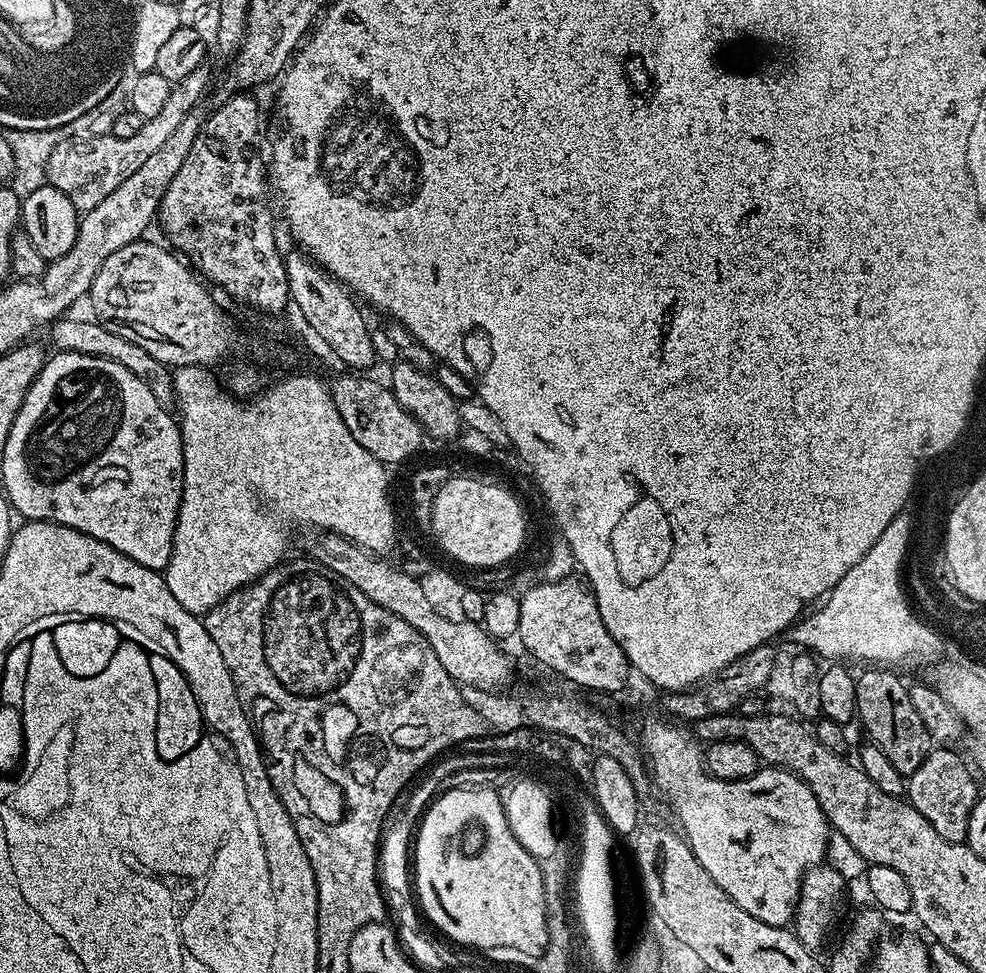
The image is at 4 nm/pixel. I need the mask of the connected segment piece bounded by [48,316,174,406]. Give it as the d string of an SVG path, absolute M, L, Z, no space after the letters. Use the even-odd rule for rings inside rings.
M61 317L59 320L53 321L49 327L48 331L50 331L52 342L55 345L54 348L57 351L110 358L111 361L126 366L126 370L130 370L130 374L134 374L134 378L142 378L142 382L146 382L147 388L150 389L150 394L154 394L154 398L158 398L160 404L168 406L173 403L172 372L167 364L158 362L153 355L147 354L142 347L135 346L134 342L129 342L121 335L106 330L95 320L88 319L88 321L70 317Z

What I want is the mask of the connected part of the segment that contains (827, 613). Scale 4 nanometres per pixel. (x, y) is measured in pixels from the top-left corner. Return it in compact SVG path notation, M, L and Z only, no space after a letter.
M892 519L890 526L886 526L886 530L882 530L882 534L878 538L878 542L874 542L874 546L870 546L870 550L866 554L866 558L862 558L862 562L858 562L858 566L850 566L850 570L846 570L846 578L842 578L842 582L838 582L838 586L834 586L831 592L831 599L822 610L818 610L816 614L803 618L799 621L798 628L804 631L804 637L801 638L801 649L814 649L817 657L823 658L828 662L849 662L848 660L872 660L868 662L906 662L908 660L920 660L928 662L937 659L936 651L940 648L939 636L931 632L918 617L912 613L913 605L910 603L909 597L906 595L904 585L896 584L896 567L899 564L900 554L904 550L904 541L908 535L907 520Z

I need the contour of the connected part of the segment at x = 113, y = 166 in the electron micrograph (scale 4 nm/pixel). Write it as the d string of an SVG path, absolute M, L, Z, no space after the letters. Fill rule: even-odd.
M207 63L200 64L196 70L186 74L186 78L179 80L178 86L171 89L168 99L163 103L162 110L145 119L142 130L138 130L138 134L131 138L118 140L111 134L91 135L85 140L74 138L55 144L46 161L47 183L62 190L66 198L74 202L77 213L94 210L94 206L98 206L102 198L118 190L118 186L122 186L122 182L126 182L126 178L130 178L130 174L134 174L138 166L143 166L164 145L166 138L170 138L170 134L178 130L178 122L182 122L182 118L186 118L186 114L197 107L196 103L203 98L208 86L208 67Z

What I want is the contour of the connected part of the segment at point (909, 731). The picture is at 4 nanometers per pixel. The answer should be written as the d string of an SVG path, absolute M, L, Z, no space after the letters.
M872 666L869 672L859 673L856 676L858 690L858 706L856 715L859 723L864 723L868 731L867 739L880 747L882 754L890 758L894 770L901 772L906 778L912 775L918 766L932 751L934 741L932 736L922 726L922 717L914 711L914 702L910 702L908 684L884 666Z

